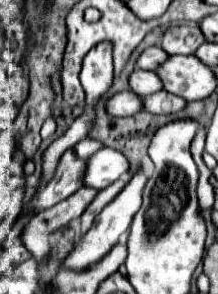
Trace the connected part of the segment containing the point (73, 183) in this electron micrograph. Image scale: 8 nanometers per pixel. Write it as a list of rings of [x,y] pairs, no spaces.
[[[83,139],[77,145],[73,145],[71,149],[67,149],[61,155],[51,181],[39,191],[37,199],[31,199],[27,203],[27,207],[37,205],[37,209],[43,211],[43,209],[49,209],[49,207],[57,205],[59,201],[67,199],[71,193],[75,193],[81,187],[81,169],[85,169],[85,157],[91,157],[101,147],[103,145],[99,141]]]

